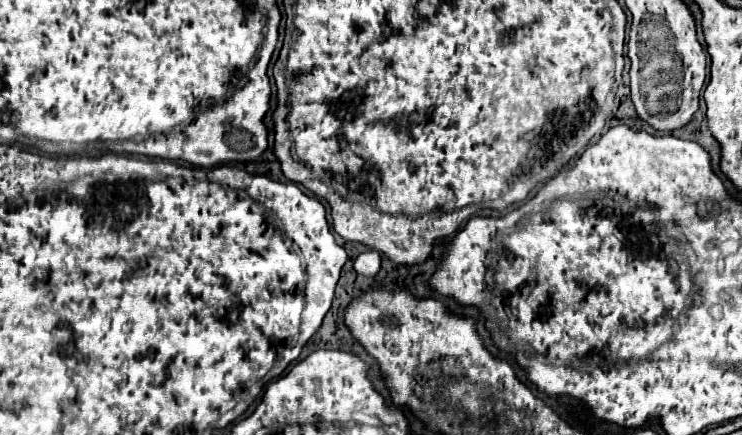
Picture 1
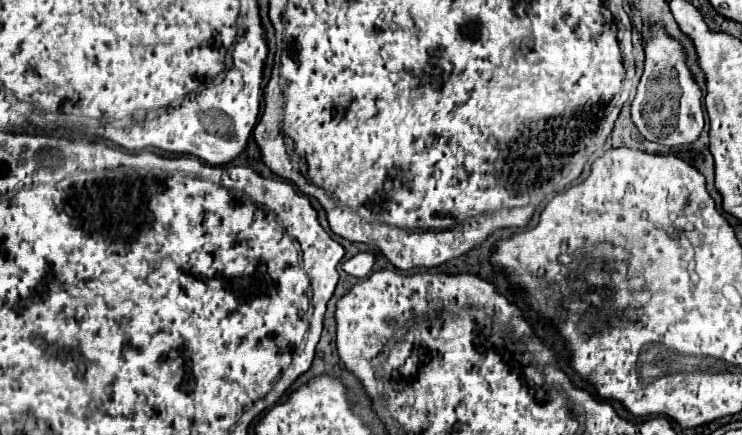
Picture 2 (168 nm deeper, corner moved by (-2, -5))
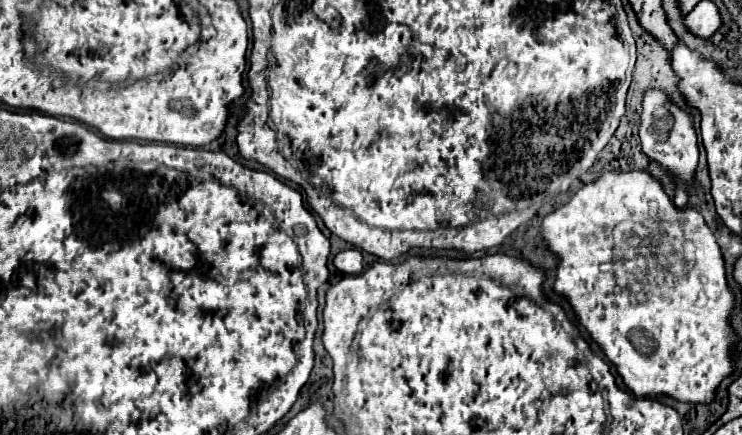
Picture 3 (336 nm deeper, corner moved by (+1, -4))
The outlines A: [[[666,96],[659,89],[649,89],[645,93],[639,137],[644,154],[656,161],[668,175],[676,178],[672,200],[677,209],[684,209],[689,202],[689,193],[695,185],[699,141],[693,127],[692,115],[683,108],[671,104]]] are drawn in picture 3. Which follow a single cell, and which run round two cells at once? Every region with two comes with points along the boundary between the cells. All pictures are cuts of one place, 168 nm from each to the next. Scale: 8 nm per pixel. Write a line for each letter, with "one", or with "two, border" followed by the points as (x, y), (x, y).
A: one

